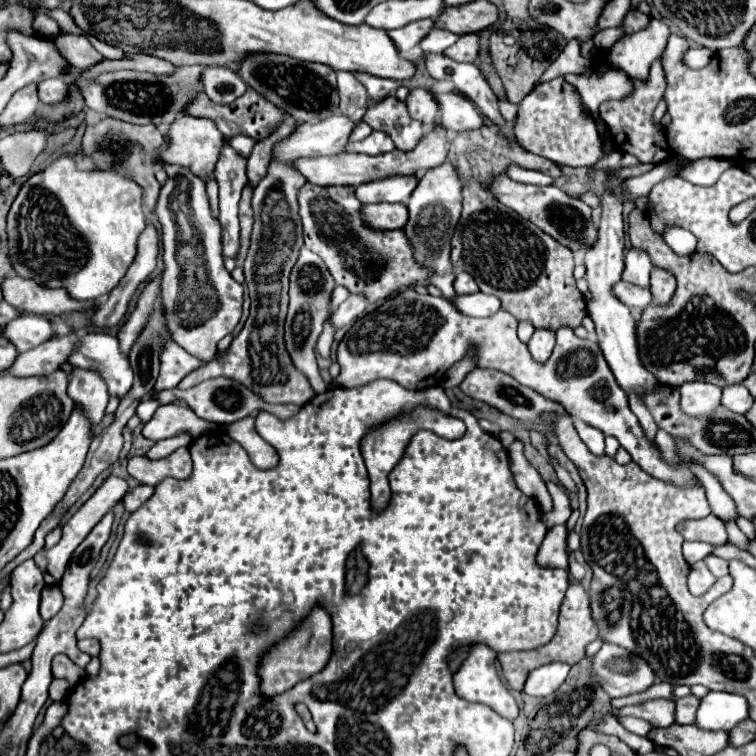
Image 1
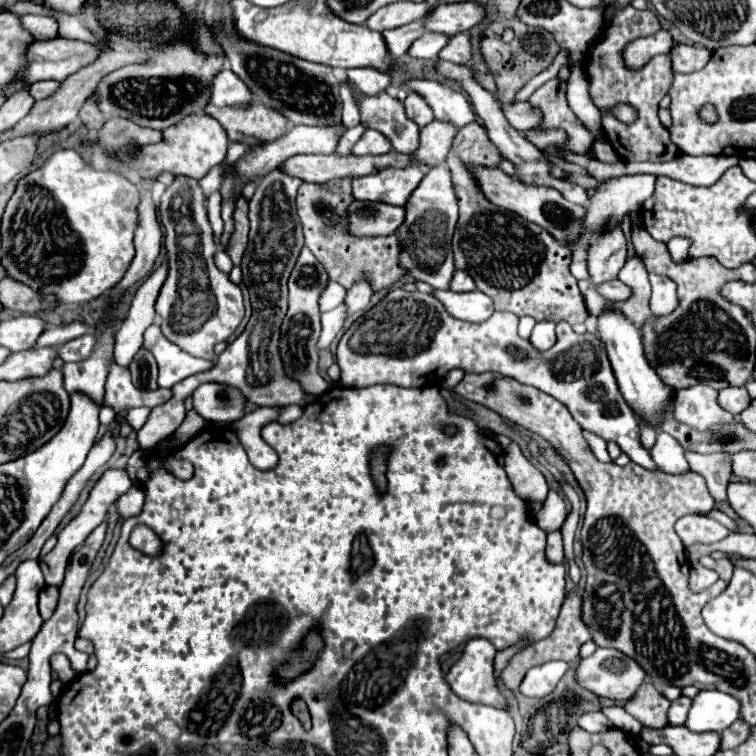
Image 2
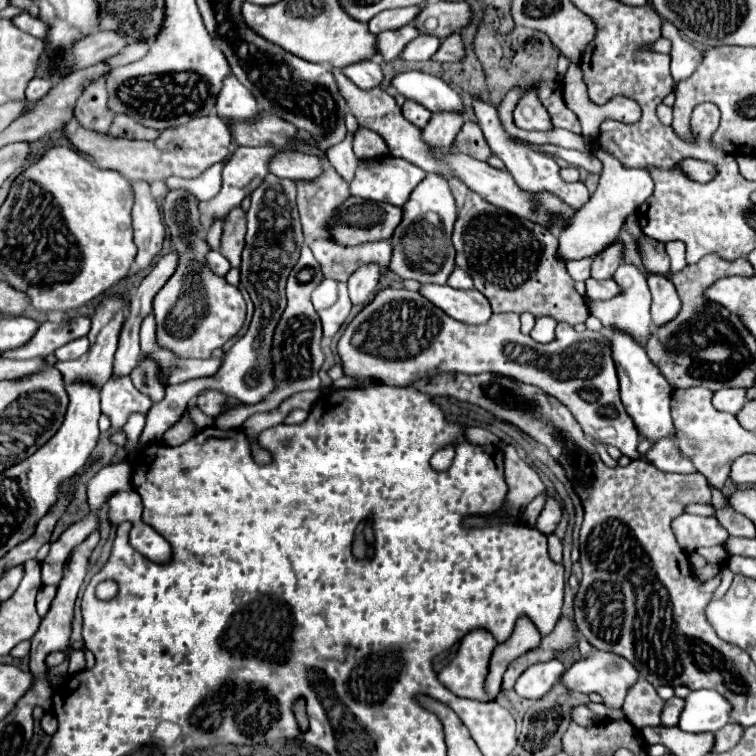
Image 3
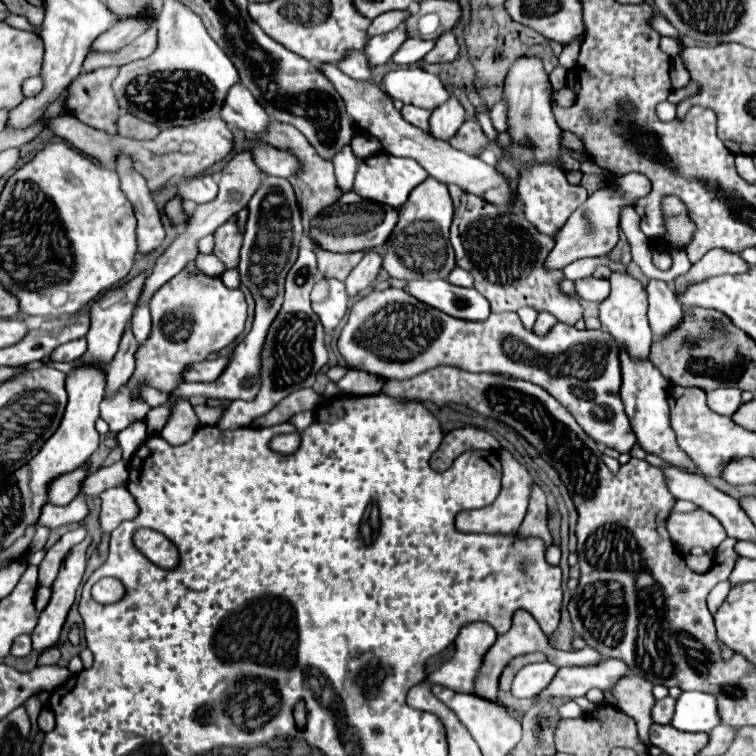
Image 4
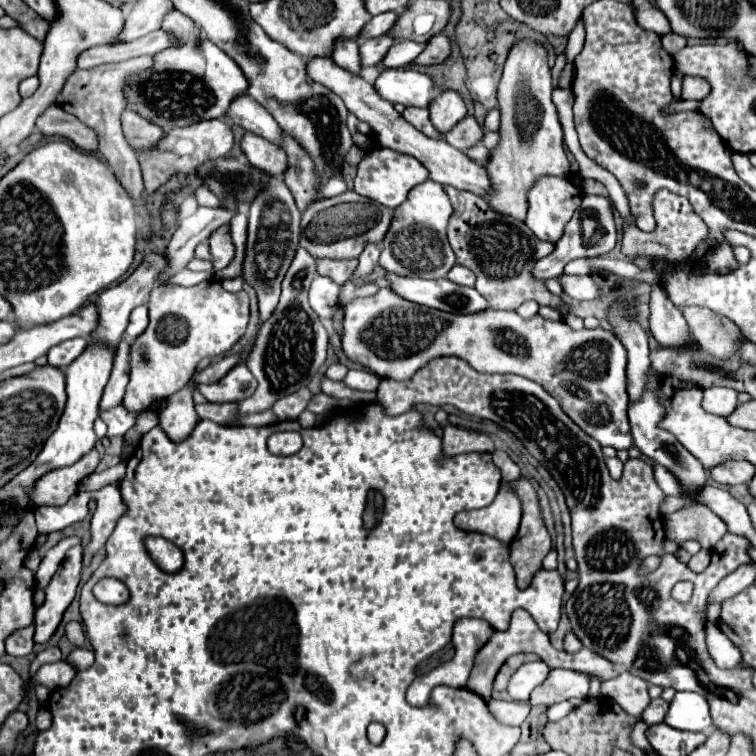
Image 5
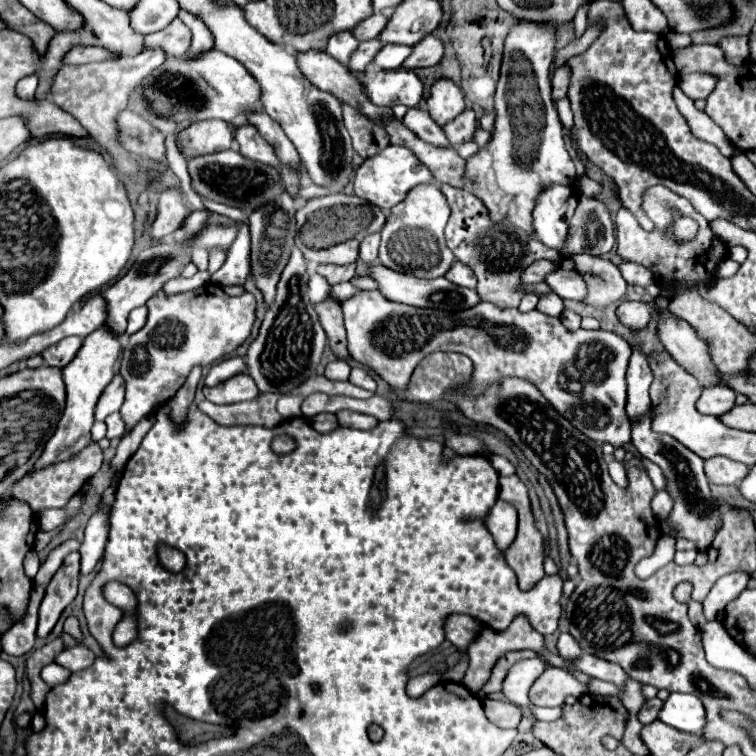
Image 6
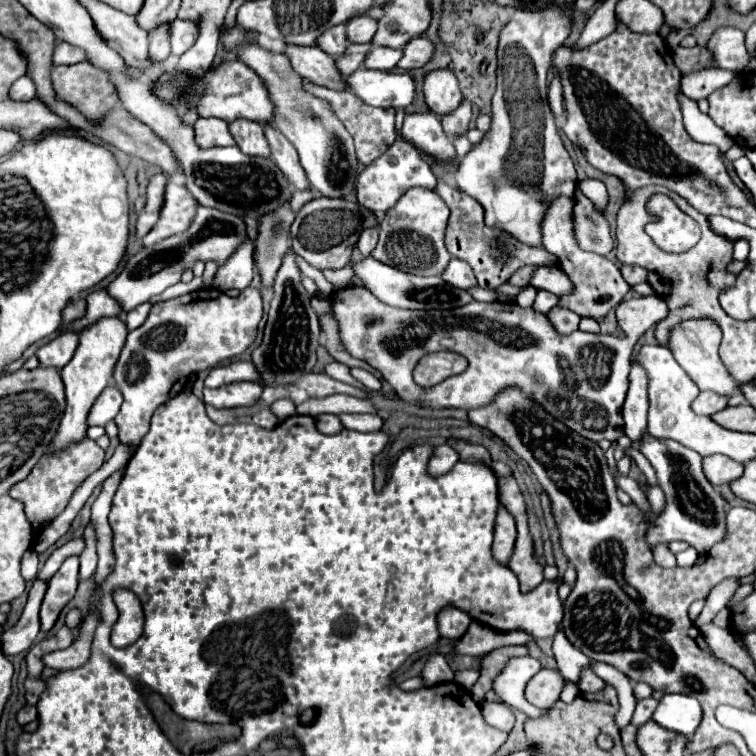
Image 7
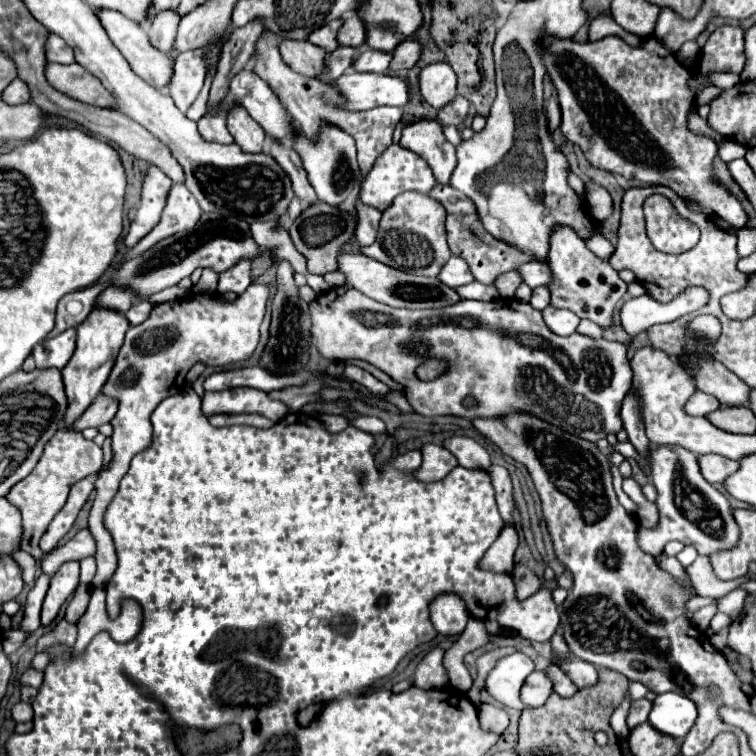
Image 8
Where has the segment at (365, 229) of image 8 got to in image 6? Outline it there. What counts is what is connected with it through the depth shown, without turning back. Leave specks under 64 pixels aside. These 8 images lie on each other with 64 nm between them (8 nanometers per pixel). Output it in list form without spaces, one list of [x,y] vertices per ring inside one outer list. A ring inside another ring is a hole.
[[[376,232],[374,236],[366,236],[360,244],[360,258],[366,266],[370,266],[372,262],[376,262],[378,256],[378,244],[380,244],[380,234]]]

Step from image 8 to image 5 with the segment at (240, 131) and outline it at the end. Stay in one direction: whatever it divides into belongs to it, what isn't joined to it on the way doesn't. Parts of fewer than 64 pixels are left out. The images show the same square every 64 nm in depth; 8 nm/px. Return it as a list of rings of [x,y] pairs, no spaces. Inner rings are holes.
[[[244,132],[242,140],[240,140],[240,148],[246,154],[248,162],[272,176],[282,176],[286,170],[286,152],[274,144],[270,144],[268,140],[252,134],[252,132]]]

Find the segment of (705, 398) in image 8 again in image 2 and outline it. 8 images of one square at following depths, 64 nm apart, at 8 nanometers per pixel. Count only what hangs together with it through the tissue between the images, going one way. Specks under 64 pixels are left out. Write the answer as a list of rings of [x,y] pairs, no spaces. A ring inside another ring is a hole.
[[[724,388],[718,392],[718,404],[732,412],[734,416],[738,416],[744,408],[748,408],[750,404],[750,396],[746,392],[746,388]]]

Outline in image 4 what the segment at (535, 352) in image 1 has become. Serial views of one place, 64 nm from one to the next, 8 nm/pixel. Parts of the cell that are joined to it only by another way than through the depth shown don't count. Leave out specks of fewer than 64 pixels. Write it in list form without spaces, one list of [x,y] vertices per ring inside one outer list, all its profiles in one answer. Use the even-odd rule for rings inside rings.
[[[540,312],[540,316],[538,316],[534,328],[536,328],[538,334],[546,334],[556,322],[558,322],[558,320],[556,320],[552,314],[548,314],[548,312]]]

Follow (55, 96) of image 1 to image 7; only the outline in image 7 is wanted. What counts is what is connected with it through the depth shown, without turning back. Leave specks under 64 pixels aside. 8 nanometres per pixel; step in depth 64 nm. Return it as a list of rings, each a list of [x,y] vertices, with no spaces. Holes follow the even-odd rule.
[[[22,76],[18,78],[12,88],[10,88],[10,98],[12,100],[32,100],[36,94],[36,88],[34,88],[34,82],[28,78],[28,76]]]

